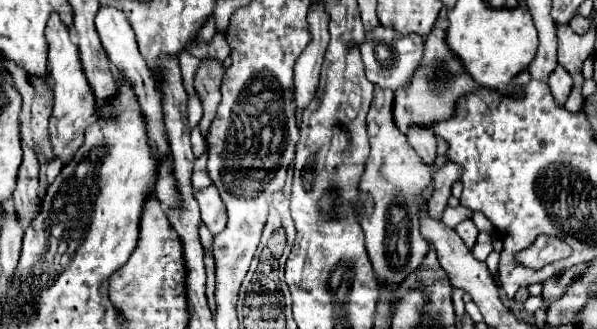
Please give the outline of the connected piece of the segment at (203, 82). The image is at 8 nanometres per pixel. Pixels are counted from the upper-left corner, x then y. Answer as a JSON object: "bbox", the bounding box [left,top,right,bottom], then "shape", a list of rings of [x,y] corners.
{"bbox":[195,60,223,134],"shape":[[[203,60],[197,74],[195,74],[195,92],[201,98],[203,104],[203,118],[199,122],[201,132],[207,134],[215,114],[217,114],[217,106],[221,102],[221,78],[223,78],[223,68],[219,60]]]}

